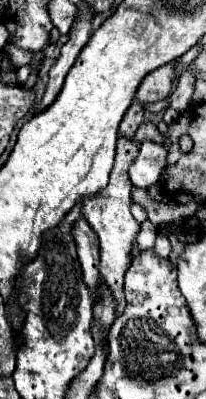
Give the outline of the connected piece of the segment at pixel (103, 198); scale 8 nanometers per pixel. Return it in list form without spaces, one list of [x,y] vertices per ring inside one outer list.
[[[119,136],[115,166],[113,166],[113,172],[109,176],[109,184],[103,190],[99,190],[97,194],[83,198],[83,216],[87,218],[87,222],[91,224],[91,228],[99,236],[99,248],[101,248],[101,252],[99,252],[99,256],[101,256],[99,270],[101,270],[101,276],[103,276],[105,284],[109,284],[109,288],[113,292],[113,298],[117,300],[117,316],[125,308],[123,276],[129,268],[129,254],[131,254],[135,236],[139,232],[139,224],[135,222],[135,218],[131,214],[131,204],[133,204],[131,202],[131,188],[133,188],[133,184],[131,184],[129,174],[127,174],[127,168],[133,164],[137,154],[139,154],[137,144],[127,136]]]

